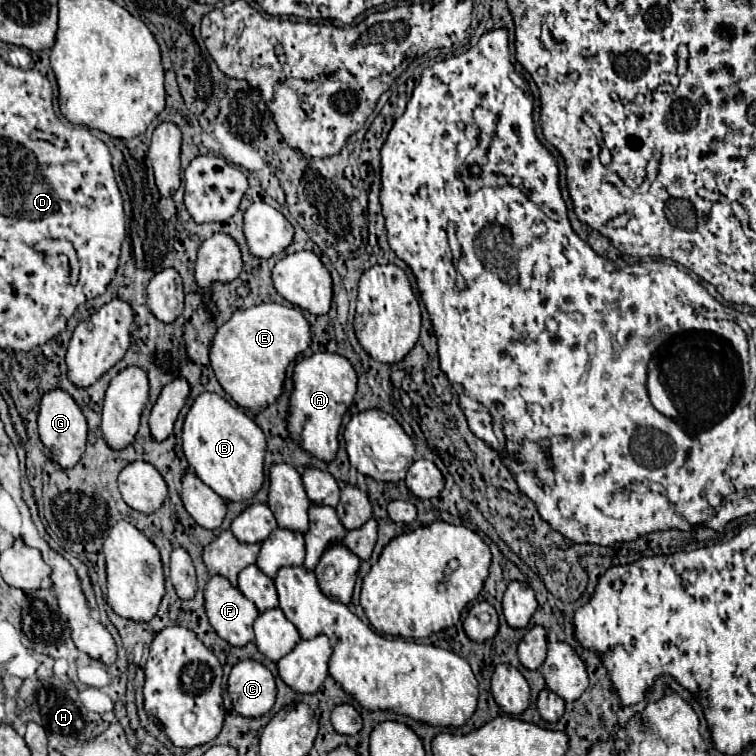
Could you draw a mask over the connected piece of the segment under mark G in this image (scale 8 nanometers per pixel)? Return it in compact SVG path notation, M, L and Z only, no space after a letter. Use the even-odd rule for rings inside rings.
M55 389L47 395L43 395L41 399L41 409L39 409L39 439L41 443L51 451L51 459L63 467L63 469L71 469L79 463L81 455L85 453L85 439L87 439L87 421L83 417L83 413L79 411L77 403L73 401L73 397L61 389Z

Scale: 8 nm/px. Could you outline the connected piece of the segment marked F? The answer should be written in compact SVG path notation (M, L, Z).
M211 577L205 587L205 609L215 633L231 647L243 647L253 641L253 623L259 611L227 579Z

